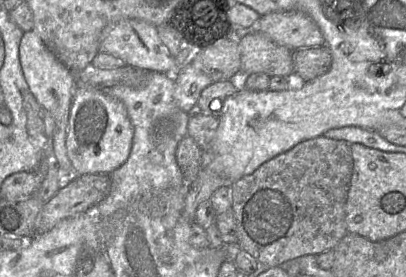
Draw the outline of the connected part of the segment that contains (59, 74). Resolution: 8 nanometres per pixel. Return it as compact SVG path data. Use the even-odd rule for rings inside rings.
M33 29L23 33L19 47L19 57L30 90L38 103L51 115L55 122L53 133L55 161L53 161L53 164L59 167L62 173L62 180L74 179L76 176L67 153L66 136L75 88L75 74L57 59Z

